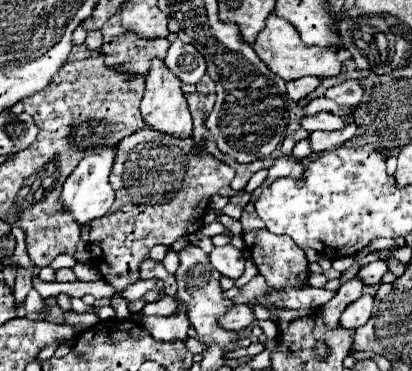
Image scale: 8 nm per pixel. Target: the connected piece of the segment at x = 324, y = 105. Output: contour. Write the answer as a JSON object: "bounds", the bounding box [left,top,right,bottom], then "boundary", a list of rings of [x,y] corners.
{"bounds":[301,98,353,116],"boundary":[[[315,98],[311,102],[307,102],[301,112],[303,116],[309,116],[309,114],[317,114],[317,112],[333,112],[333,114],[339,114],[339,116],[345,116],[345,114],[351,114],[353,110],[351,108],[337,108],[337,104],[333,104],[333,100],[327,100],[327,98]]]}

